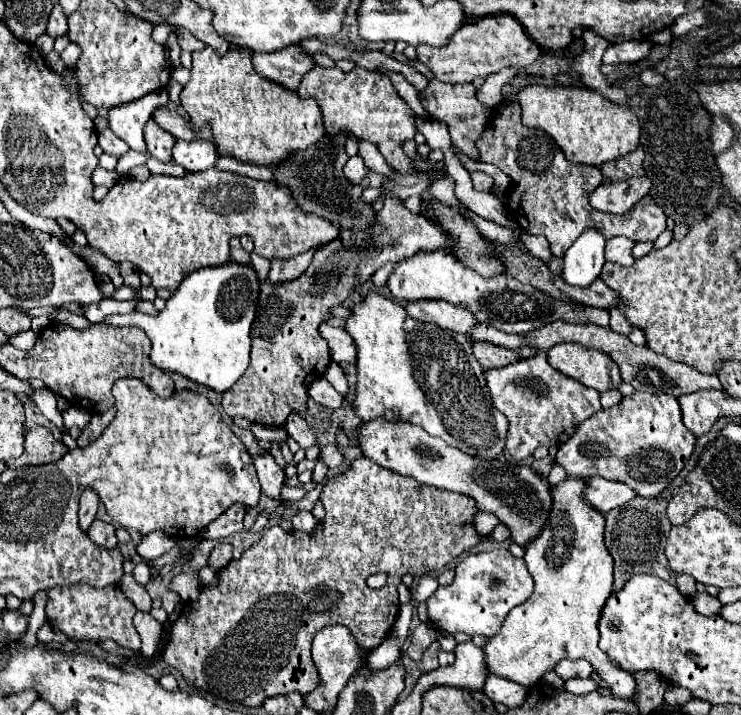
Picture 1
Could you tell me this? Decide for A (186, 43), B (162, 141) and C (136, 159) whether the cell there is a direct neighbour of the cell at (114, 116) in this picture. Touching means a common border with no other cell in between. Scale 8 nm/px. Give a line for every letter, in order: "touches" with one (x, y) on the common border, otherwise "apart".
A: apart
B: touches (143, 136)
C: touches (138, 151)

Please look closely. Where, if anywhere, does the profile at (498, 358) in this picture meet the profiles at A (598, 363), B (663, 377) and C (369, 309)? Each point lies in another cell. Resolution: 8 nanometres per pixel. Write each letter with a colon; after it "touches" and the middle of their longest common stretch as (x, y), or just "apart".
A: apart
B: touches (495, 344)
C: touches (476, 357)

